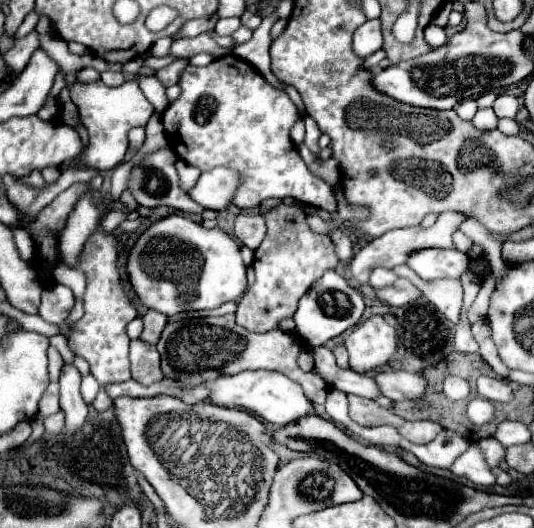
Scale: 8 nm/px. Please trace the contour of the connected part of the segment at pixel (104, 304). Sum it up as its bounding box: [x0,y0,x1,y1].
[68,228,136,386]

